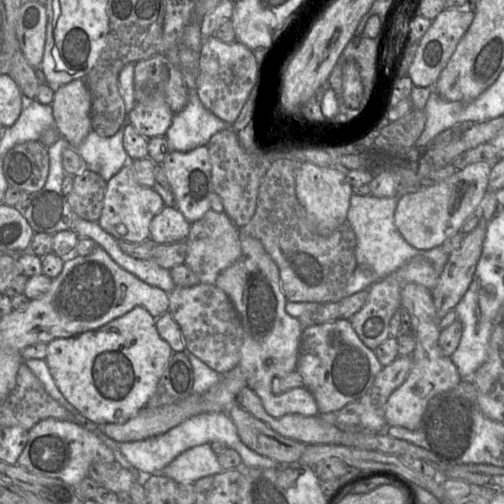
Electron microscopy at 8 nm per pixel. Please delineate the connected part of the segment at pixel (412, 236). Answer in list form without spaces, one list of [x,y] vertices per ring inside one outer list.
[[[487,162],[473,163],[437,185],[404,195],[396,207],[394,222],[406,242],[418,250],[430,250],[460,232],[466,219],[479,210],[488,193],[491,167]]]

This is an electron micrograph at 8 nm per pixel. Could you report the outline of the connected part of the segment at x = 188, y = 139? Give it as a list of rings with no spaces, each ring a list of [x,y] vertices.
[[[183,70],[183,78],[188,90],[188,101],[180,112],[174,114],[166,131],[170,152],[186,152],[207,145],[216,132],[232,128],[232,124],[217,117],[201,102],[196,88],[195,71]]]

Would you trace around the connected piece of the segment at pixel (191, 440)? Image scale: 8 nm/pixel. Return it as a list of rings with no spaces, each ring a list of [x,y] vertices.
[[[208,412],[193,416],[181,424],[171,428],[167,432],[146,438],[144,440],[118,443],[118,451],[125,461],[137,473],[154,473],[161,471],[171,461],[184,451],[202,444],[211,444],[219,441],[225,443],[228,448],[236,450],[242,459],[244,467],[249,468],[276,468],[289,467],[295,464],[281,464],[271,458],[260,455],[243,443],[239,437],[237,428],[226,412]]]

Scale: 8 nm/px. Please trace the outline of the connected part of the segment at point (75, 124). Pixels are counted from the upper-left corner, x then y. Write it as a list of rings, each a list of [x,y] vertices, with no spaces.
[[[76,79],[58,87],[51,107],[60,136],[77,148],[92,130],[91,96],[85,81]]]

